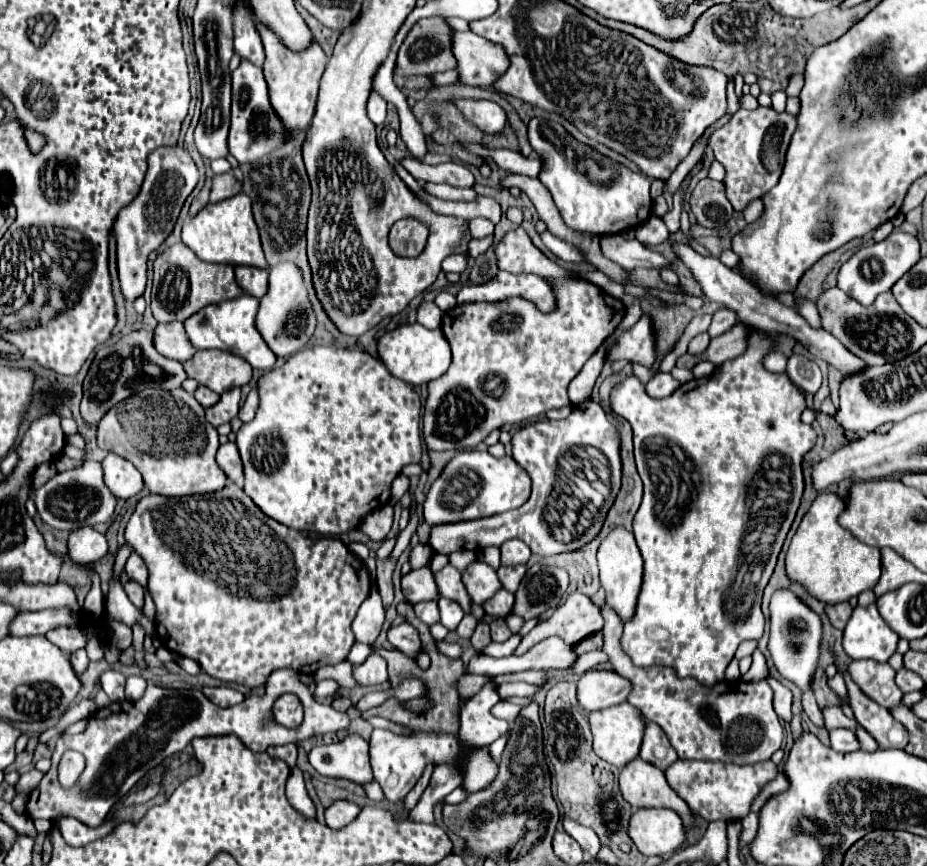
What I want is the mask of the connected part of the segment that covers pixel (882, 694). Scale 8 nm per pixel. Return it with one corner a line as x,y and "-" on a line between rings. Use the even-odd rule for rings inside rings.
872,659
852,661
848,671
852,681
856,681
856,685
862,689
862,693
878,705
886,709
902,705
904,693
896,685
896,671
888,663
878,663

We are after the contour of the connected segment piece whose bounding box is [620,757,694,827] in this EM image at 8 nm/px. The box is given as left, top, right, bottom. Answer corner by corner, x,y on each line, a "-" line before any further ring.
636,757
620,771
620,791
622,797
632,805
632,809
642,807
668,807
674,809
684,825
694,825
694,813
684,805
684,799
680,799
672,787
666,781
666,775
662,769
656,769
652,763
646,763
644,759

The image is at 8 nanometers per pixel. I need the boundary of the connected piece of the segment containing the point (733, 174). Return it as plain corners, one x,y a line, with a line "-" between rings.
758,105
754,111
738,109
730,123
712,133
708,145
712,147
714,157
726,169
726,195
736,211
742,211
748,201
762,197
772,189
772,185
778,183
784,165
784,155
794,129
796,115
790,115
788,111
778,113
774,107

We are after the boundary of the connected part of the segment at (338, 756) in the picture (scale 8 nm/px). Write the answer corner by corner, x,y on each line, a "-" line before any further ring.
356,733
346,735
342,741
314,747
308,753
312,767
324,777
348,779
358,785
368,785
374,781
368,741

